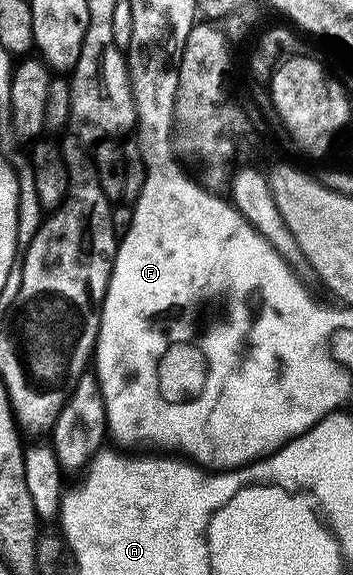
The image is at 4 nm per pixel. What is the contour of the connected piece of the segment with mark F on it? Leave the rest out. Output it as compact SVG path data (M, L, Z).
M157 139L153 143L153 148L147 154L147 170L145 172L145 184L139 193L136 203L132 204L133 220L129 223L129 228L125 231L125 236L120 236L117 244L117 255L113 258L113 272L109 278L109 288L105 294L105 300L101 303L101 324L97 330L97 345L95 348L95 374L97 382L101 384L101 399L105 402L105 425L111 439L117 443L122 443L125 447L158 447L161 453L176 453L178 456L184 457L186 460L192 461L194 464L200 465L205 469L212 469L214 472L231 471L238 467L244 467L246 463L255 463L258 459L264 459L266 455L273 454L285 443L289 443L296 435L301 435L309 428L314 427L318 418L321 416L321 403L331 403L329 397L321 395L321 381L315 377L321 377L321 363L313 363L313 344L326 339L326 334L322 326L317 327L315 317L321 307L315 303L310 297L308 291L297 281L296 275L290 264L285 262L280 254L263 236L257 233L247 222L244 217L239 214L232 202L219 199L219 195L212 190L206 190L205 187L198 182L196 178L188 179L185 176L186 168L175 158L174 152L171 150L170 140Z

